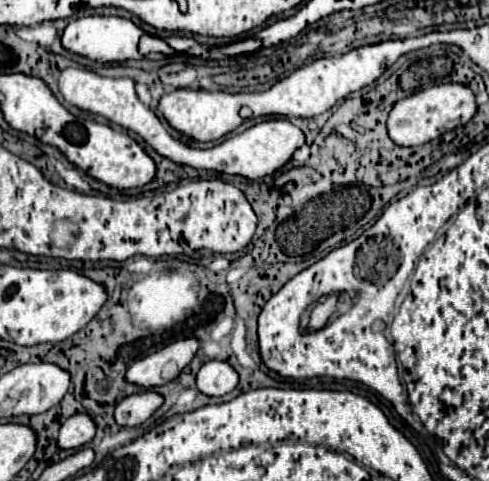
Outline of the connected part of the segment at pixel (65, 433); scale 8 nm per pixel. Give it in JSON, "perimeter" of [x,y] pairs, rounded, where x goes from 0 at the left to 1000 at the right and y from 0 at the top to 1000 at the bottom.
{"perimeter":[[[153,859],[129,879],[117,909],[117,925],[125,933],[157,933],[178,925],[194,909],[194,900],[198,900],[194,875],[178,859]]]}

